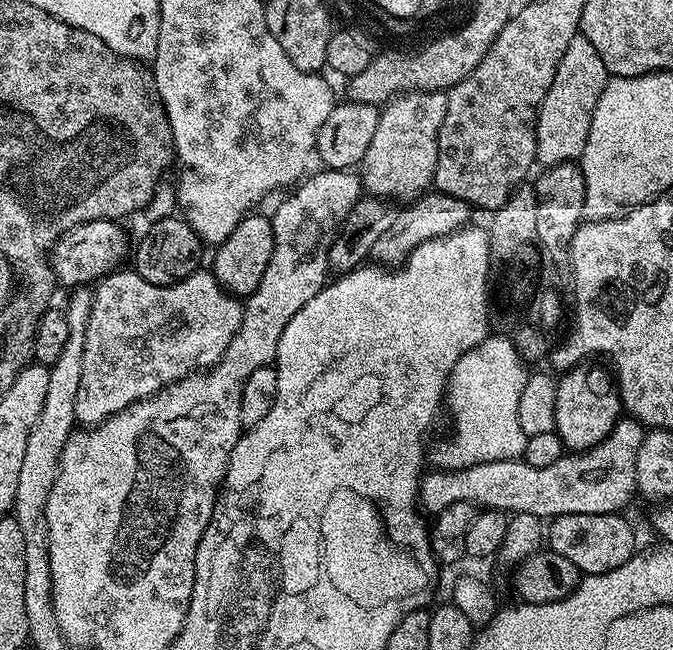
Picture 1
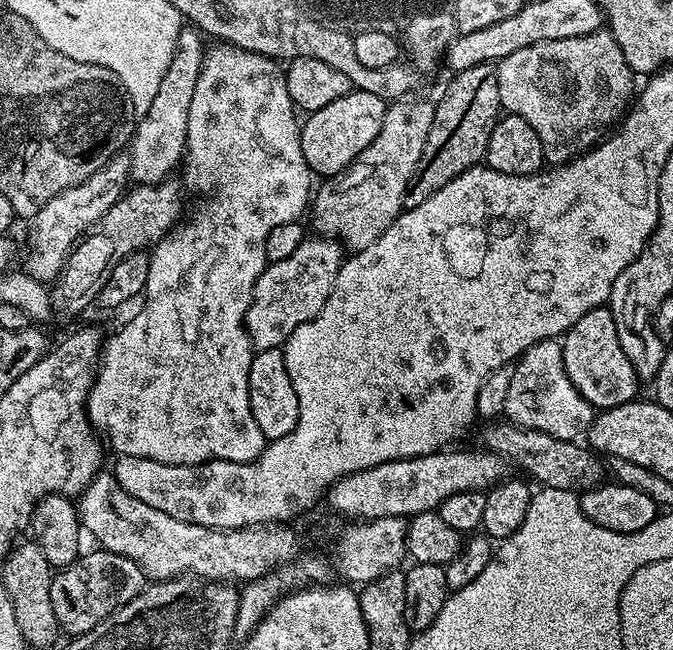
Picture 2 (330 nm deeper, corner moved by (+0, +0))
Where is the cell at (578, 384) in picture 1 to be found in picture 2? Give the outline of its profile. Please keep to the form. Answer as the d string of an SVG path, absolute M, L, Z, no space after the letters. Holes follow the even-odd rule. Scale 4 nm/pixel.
M601 306L582 314L582 318L578 318L578 322L574 322L574 326L570 326L570 330L564 333L560 349L574 388L578 394L582 394L582 398L586 398L586 402L592 404L593 409L622 406L637 399L636 371L618 343L618 330L614 326L611 308Z

